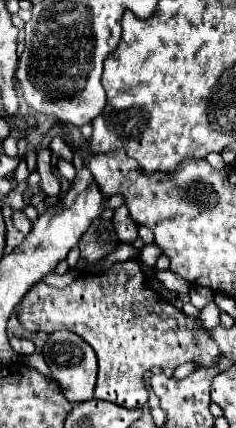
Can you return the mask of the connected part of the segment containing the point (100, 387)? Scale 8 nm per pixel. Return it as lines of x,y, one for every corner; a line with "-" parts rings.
137,260
115,262
103,274
81,274
63,290
39,282
21,300
17,314
25,330
47,334
69,330
91,344
99,360
95,398
125,408
147,404
149,390
143,386
143,374
147,370
175,370
185,362
211,366
219,358
219,348
207,338
201,324
173,308
163,296
147,286

